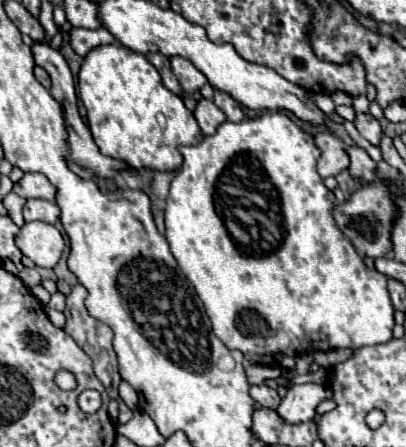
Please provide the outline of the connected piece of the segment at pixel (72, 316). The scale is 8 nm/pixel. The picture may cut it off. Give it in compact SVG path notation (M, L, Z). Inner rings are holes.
M76 283L76 285L72 287L72 293L66 297L66 309L64 309L66 325L64 325L64 329L66 329L66 333L78 343L78 347L92 359L92 367L94 367L96 377L98 377L100 383L106 387L108 395L110 395L112 399L116 399L116 397L118 397L118 383L120 383L122 379L120 379L118 373L110 373L110 371L116 371L116 355L114 355L114 351L112 351L112 335L114 335L114 333L112 333L112 329L110 329L108 325L100 323L98 319L94 319L94 317L88 313L88 309L86 309L86 305L84 305L86 295L88 295L88 291L86 291L80 283Z

